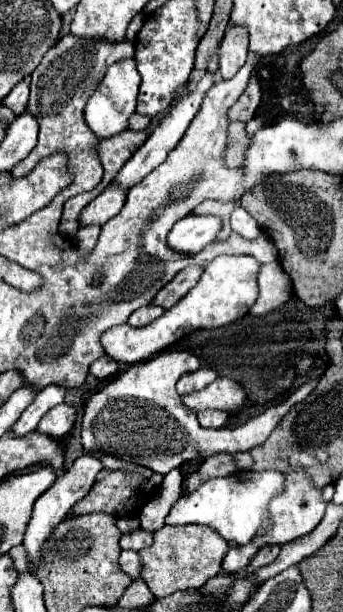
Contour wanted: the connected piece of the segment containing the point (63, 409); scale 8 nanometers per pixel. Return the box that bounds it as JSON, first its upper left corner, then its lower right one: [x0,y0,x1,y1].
[37,404,77,438]

